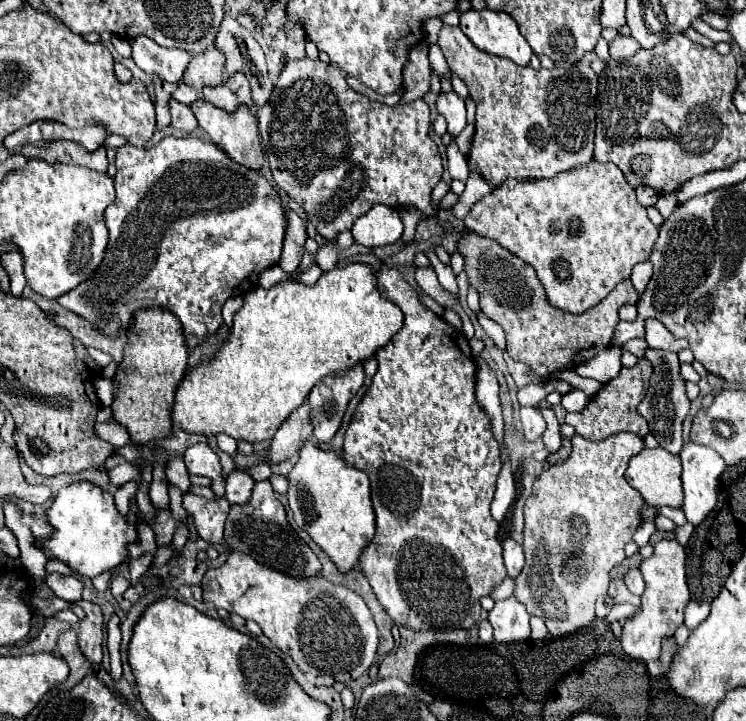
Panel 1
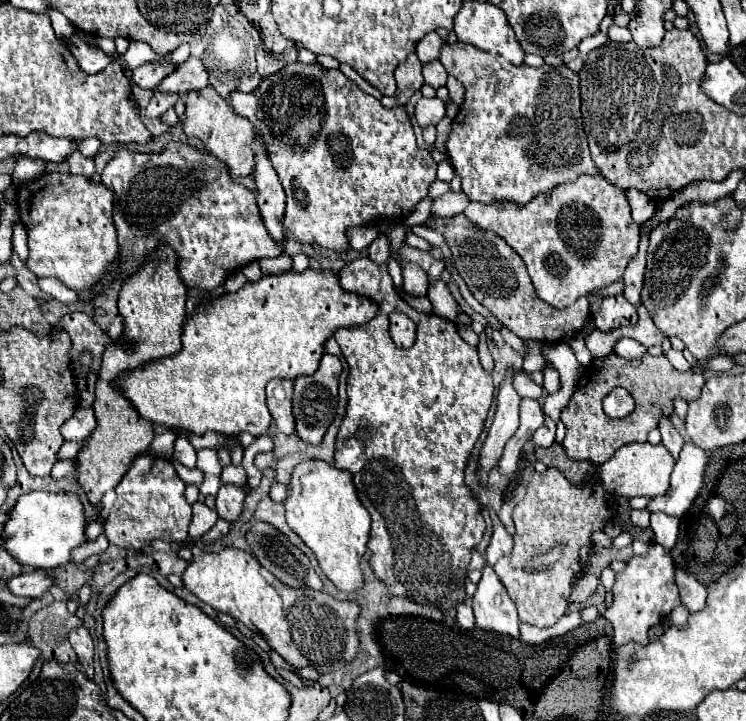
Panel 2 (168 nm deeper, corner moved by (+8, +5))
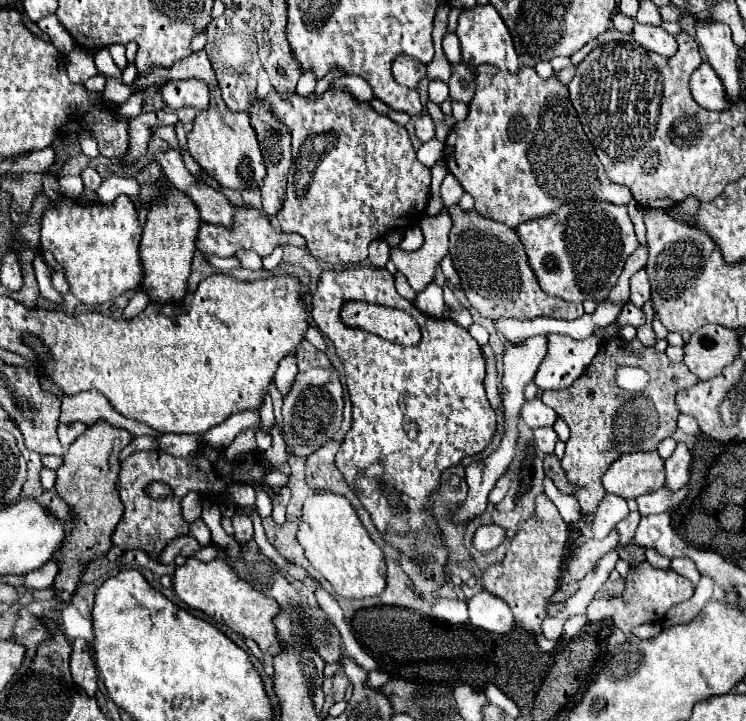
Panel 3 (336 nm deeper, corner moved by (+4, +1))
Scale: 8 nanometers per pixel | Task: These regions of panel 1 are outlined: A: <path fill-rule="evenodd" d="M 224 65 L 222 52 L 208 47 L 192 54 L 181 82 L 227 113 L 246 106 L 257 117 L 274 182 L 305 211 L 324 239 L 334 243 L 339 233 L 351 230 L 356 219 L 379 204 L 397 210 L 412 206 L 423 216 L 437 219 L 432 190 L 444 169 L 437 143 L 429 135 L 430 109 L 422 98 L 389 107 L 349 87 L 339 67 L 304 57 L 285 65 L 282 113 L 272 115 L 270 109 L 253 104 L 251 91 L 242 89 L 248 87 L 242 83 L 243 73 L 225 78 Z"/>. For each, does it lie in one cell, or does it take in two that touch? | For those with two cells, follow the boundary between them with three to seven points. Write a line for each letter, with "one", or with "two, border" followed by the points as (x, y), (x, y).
A: two, border (225, 78), (220, 84), (205, 86), (201, 93)

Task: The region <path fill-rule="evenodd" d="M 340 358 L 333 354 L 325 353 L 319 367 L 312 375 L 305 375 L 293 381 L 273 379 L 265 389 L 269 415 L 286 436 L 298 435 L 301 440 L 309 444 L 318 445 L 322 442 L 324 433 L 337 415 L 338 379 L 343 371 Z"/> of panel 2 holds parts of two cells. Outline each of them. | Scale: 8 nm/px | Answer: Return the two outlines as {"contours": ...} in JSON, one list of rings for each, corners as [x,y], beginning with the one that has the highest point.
{"contours":[[[[325,353],[319,367],[312,375],[305,375],[293,380],[292,412],[295,418],[296,432],[301,440],[309,444],[318,445],[322,442],[324,433],[337,415],[338,379],[343,371],[340,358],[333,354]]],[[[273,379],[265,389],[269,415],[286,436],[295,436],[296,424],[292,412],[293,381]]]]}

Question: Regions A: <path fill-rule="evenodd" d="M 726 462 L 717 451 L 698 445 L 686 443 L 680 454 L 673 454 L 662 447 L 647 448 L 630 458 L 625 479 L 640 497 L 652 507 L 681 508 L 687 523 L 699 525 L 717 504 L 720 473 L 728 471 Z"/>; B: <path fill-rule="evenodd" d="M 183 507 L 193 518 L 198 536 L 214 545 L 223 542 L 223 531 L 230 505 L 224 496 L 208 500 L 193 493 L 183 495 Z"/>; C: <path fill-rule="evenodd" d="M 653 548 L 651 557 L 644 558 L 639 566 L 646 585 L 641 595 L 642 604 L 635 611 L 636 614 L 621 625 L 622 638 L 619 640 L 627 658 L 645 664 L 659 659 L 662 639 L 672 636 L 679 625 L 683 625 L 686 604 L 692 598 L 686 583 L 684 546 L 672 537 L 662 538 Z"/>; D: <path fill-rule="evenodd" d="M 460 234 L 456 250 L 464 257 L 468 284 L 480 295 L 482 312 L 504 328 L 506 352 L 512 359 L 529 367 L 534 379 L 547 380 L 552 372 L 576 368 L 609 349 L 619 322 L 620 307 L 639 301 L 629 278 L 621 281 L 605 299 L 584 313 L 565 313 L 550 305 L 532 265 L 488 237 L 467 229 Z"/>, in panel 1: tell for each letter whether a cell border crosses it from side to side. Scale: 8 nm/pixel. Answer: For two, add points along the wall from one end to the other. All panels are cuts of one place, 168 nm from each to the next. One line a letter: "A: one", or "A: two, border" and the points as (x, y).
A: two, border (679, 454), (682, 467), (680, 480), (683, 493), (681, 507)
B: one
C: one
D: one

